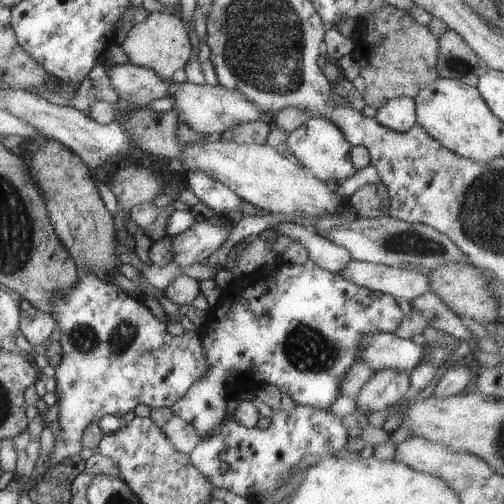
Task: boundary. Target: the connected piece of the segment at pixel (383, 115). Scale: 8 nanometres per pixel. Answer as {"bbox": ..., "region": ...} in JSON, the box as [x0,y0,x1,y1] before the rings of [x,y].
{"bbox":[375,97,417,133],"region":[[[410,97],[392,99],[377,109],[375,120],[390,130],[403,133],[417,124],[415,102]]]}

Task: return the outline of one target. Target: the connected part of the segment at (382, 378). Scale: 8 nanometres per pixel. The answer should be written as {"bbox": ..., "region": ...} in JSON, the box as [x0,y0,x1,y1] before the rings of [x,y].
{"bbox":[356,368,410,414],"region":[[[394,368],[374,371],[374,376],[368,379],[357,396],[356,414],[366,412],[389,411],[397,408],[406,399],[410,386],[410,375]]]}

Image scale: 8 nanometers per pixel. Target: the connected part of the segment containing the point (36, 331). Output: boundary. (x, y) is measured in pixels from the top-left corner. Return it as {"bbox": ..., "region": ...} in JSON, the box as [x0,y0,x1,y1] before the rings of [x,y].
{"bbox":[20,307,56,346],"region":[[[31,307],[21,311],[20,332],[30,344],[38,346],[50,338],[50,334],[56,330],[56,320],[50,313],[40,312],[37,308]]]}

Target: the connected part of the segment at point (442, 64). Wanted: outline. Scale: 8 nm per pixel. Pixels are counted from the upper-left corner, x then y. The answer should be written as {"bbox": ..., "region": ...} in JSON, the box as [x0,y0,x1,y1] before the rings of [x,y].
{"bbox":[436,29,485,87],"region":[[[449,29],[440,36],[436,76],[476,87],[484,66],[485,63],[460,34]]]}

